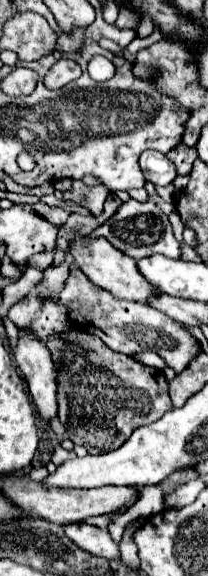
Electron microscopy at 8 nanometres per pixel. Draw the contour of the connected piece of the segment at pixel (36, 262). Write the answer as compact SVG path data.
M53 252L49 254L35 254L33 258L29 258L29 266L31 268L39 268L39 270L45 270L47 266L51 266L53 262Z

